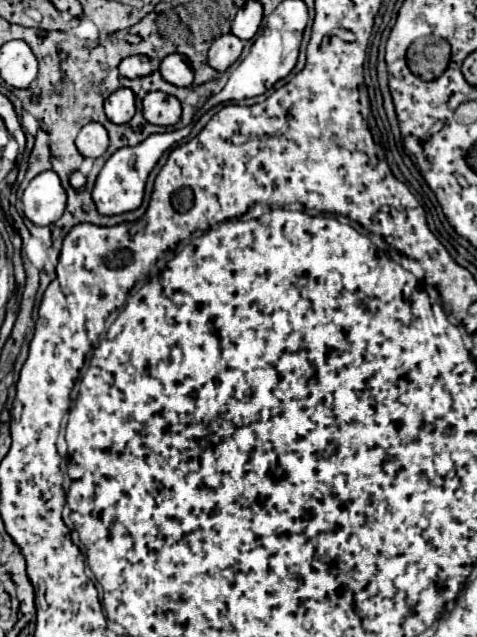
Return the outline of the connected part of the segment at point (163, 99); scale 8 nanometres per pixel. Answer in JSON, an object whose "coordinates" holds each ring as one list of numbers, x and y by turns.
{"coordinates":[[150,92,144,98,144,118,150,124,158,126,174,126,180,122,182,108,176,96,168,96,164,92]]}

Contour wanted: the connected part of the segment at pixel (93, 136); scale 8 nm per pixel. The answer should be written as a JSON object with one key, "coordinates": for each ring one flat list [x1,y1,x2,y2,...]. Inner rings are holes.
{"coordinates":[[98,122,86,124,80,130,78,138,76,138,76,148,86,158,100,158,108,148,108,132,106,132,106,128,102,124,98,124]]}

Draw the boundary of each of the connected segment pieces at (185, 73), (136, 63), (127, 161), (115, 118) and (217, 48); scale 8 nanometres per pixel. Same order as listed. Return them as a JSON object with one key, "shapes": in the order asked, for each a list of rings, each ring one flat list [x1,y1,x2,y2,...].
{"shapes":[[[184,54,166,56,160,66,160,74,164,76,166,82,174,86,192,86,192,80,194,80,192,66]],[[130,56,130,58,124,58,118,66,120,70,120,76,126,76,126,78,142,78,142,76,148,76,154,72,152,68,152,62,148,56]],[[192,126,174,130,174,132,152,134,144,142,140,142,140,146,126,146,124,150,116,150,108,158,108,162,104,164,104,168,100,170,100,174,96,176,96,182,94,182,92,200,96,204,96,210,100,214,104,214,104,216,116,216,116,214,124,214,124,212,130,212,130,210,140,208,150,170,156,166,156,162,160,160,160,156,170,146,174,146,176,142,180,142,182,138,186,138,190,132,192,132]],[[118,88,114,94,110,94,104,102,104,110,108,120,114,124,124,124,130,122,132,114,136,112,134,104,134,92,130,88]],[[224,34,212,42,208,52,208,64,218,72,226,72,240,58,242,48,244,42,240,38,236,38,234,34]]]}

